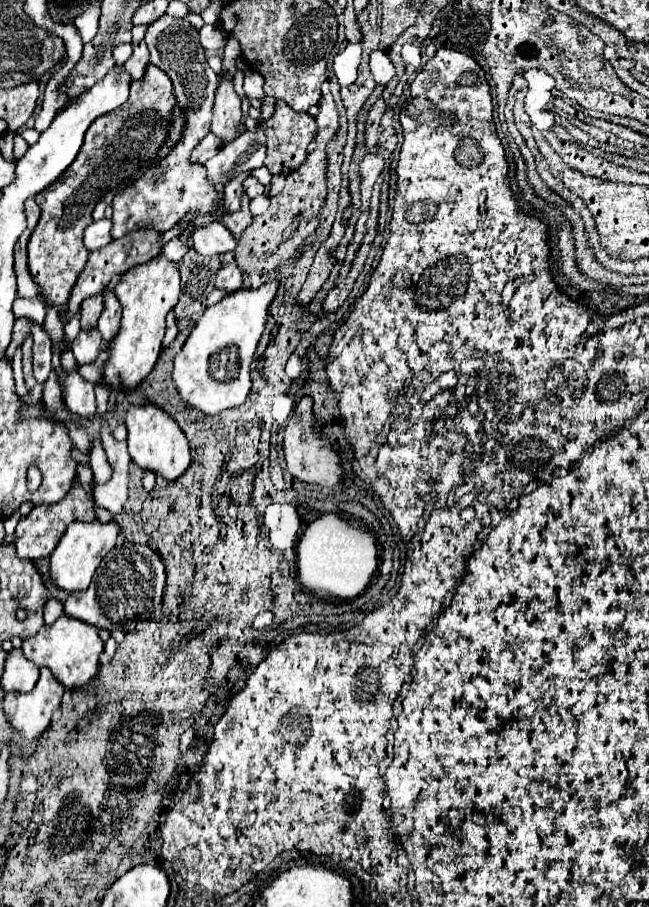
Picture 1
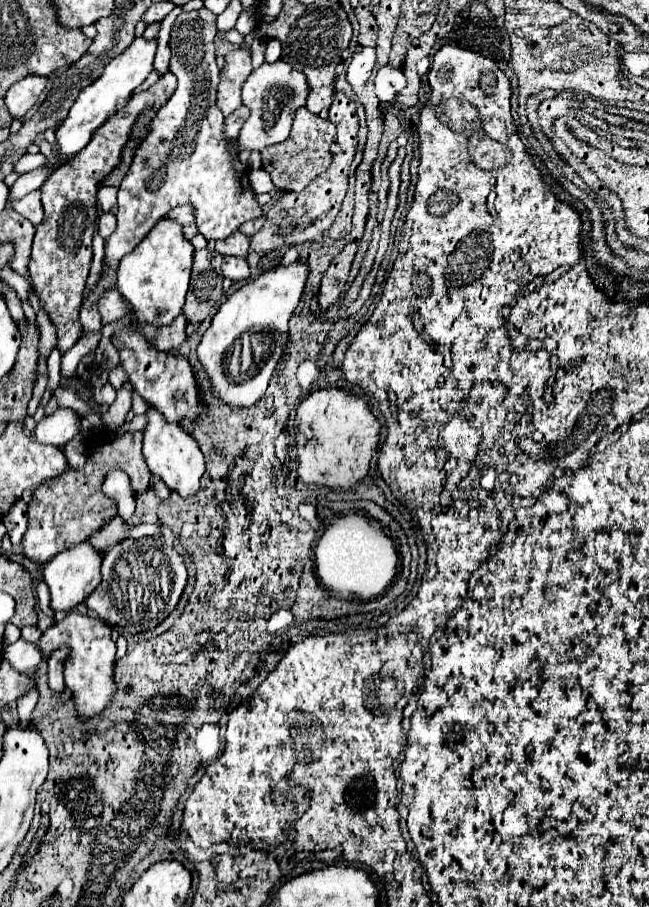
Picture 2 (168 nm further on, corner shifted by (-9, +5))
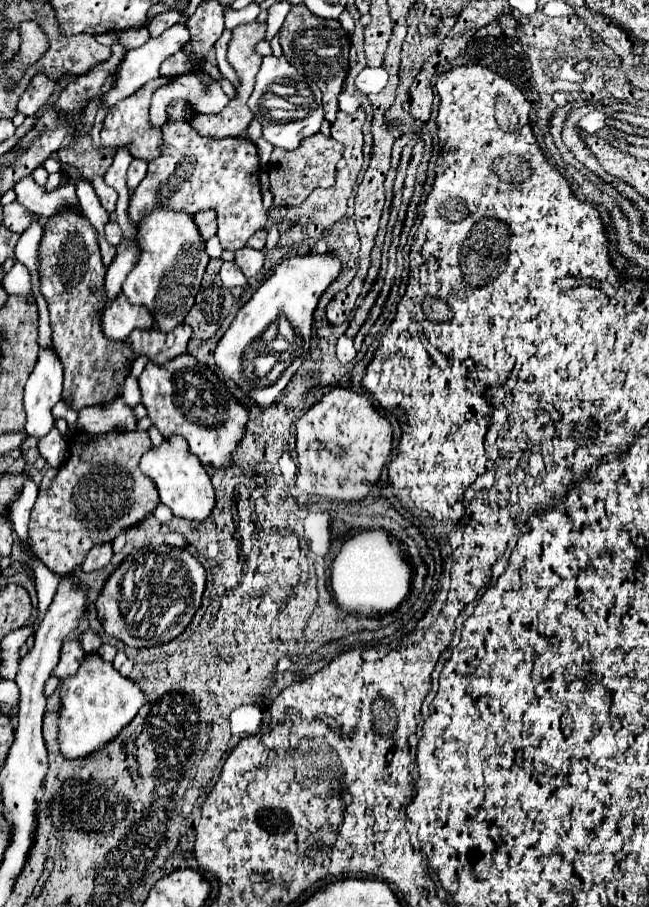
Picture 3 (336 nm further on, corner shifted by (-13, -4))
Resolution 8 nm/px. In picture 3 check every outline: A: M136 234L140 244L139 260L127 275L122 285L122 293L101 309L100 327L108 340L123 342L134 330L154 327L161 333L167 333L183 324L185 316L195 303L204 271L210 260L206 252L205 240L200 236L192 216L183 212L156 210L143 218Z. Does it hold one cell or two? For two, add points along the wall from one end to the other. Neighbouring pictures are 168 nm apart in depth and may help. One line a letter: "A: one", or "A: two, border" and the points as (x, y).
A: two, border (122, 291), (122, 294), (130, 304), (141, 305), (148, 310), (155, 326)

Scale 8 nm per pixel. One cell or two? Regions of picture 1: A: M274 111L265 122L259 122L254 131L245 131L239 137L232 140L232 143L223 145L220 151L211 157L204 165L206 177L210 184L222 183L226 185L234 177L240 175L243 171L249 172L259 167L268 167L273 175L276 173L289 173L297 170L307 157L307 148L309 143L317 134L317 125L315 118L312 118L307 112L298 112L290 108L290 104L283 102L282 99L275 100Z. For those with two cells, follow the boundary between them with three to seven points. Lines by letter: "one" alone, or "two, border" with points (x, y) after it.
A: two, border (258, 127), (265, 134), (266, 153), (263, 161), (264, 165)

